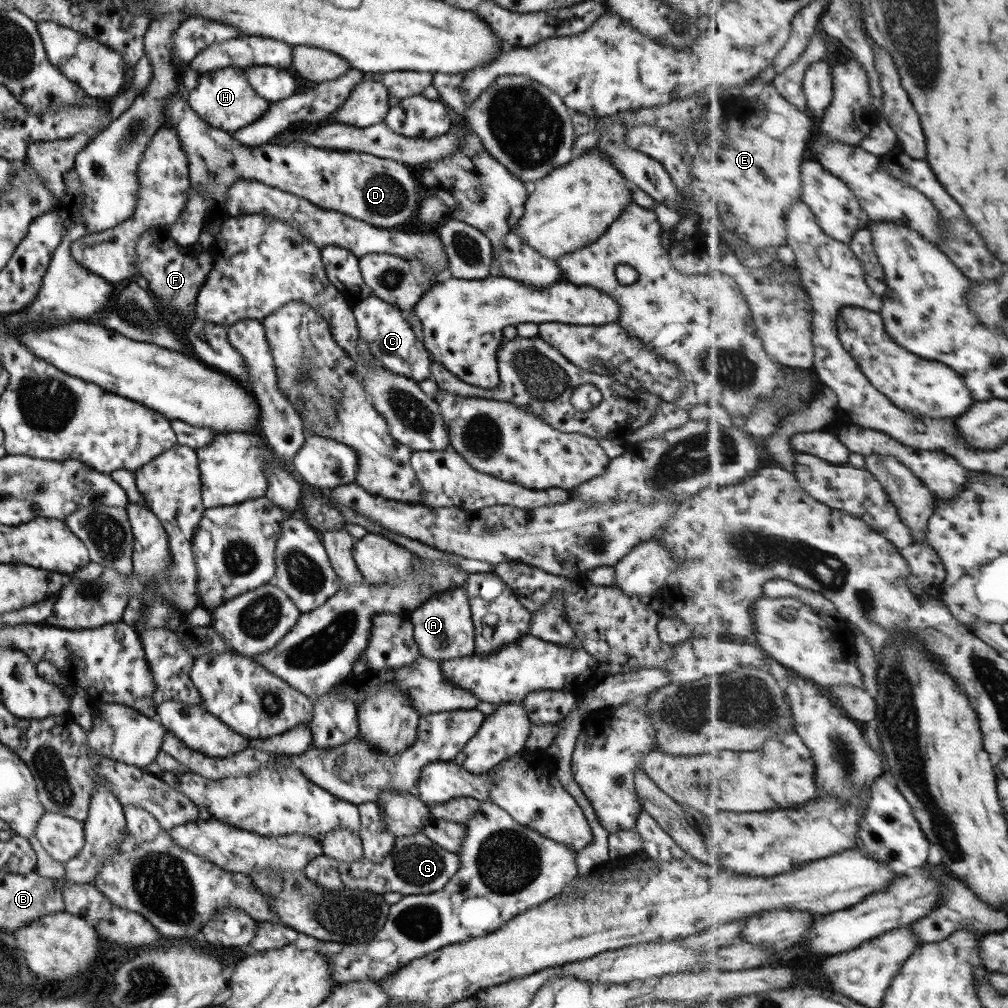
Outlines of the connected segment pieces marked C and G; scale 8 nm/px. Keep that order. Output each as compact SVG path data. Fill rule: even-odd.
M369 295L351 309L358 330L358 338L368 344L371 354L383 368L414 381L428 378L429 365L432 363L427 357L429 352L415 339L413 330L403 319L397 307Z
M423 833L397 837L392 849L381 862L371 862L360 856L353 862L341 862L324 854L316 856L302 870L307 879L321 889L359 889L385 895L397 892L401 895L430 894L441 890L459 869L460 860L455 853L447 852Z

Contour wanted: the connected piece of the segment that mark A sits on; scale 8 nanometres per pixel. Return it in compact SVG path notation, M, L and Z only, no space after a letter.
M463 585L445 589L438 596L429 597L406 617L412 624L412 637L422 657L440 662L469 656L475 650L474 628Z

